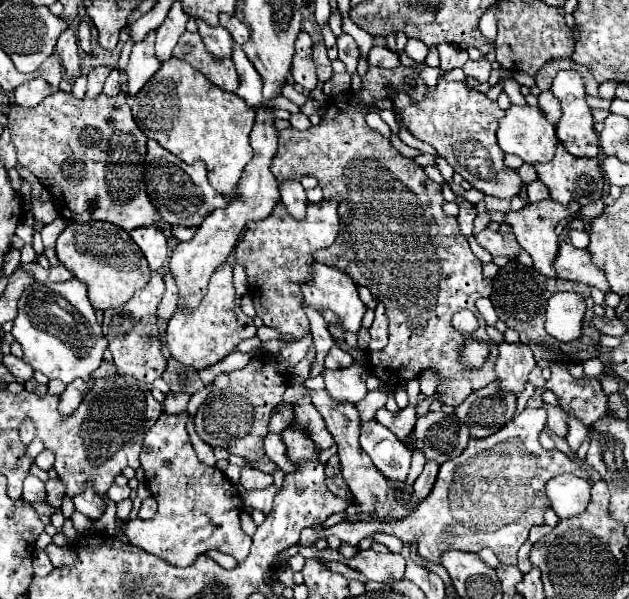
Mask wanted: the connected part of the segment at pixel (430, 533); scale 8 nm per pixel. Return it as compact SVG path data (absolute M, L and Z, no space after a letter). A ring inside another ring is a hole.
M523 409L519 415L501 429L501 433L493 433L493 437L471 439L467 449L441 465L437 483L425 501L417 505L417 509L405 517L401 523L381 523L381 521L355 521L355 523L339 523L331 529L319 529L319 539L327 539L329 535L339 535L345 543L357 545L361 539L371 537L377 531L397 535L401 541L413 543L417 541L417 551L425 559L439 563L441 551L459 549L459 551L481 551L483 547L493 549L501 563L515 565L517 551L527 541L531 525L541 525L543 509L549 507L545 497L545 481L549 477L571 473L582 479L589 479L587 472L578 465L573 465L569 457L565 457L559 449L543 449L539 445L539 433L545 429L547 409ZM453 493L457 497L477 497L473 505L485 505L485 525L489 529L465 529L457 517L453 517Z

